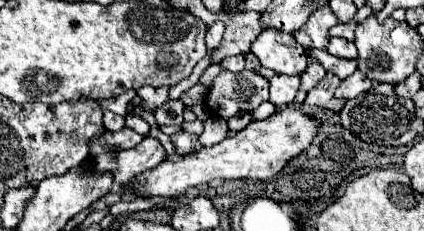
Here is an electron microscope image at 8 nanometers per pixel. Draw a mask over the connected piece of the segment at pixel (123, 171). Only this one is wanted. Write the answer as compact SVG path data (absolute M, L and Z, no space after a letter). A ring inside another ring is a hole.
M146 136L136 148L122 150L116 156L112 156L112 154L94 156L96 168L100 172L110 170L114 174L116 184L130 182L130 178L134 178L134 174L146 172L146 170L158 166L158 162L162 162L162 160L164 160L164 146L154 136Z

